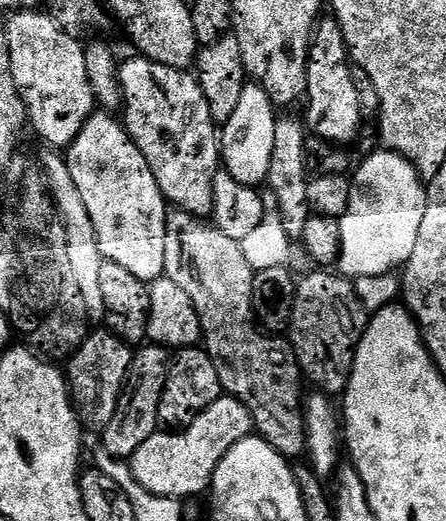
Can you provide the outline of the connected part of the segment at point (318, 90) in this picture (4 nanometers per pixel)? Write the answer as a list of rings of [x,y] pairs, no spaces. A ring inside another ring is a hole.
[[[323,19],[316,24],[311,38],[311,50],[305,54],[305,64],[307,66],[305,125],[310,136],[320,137],[335,145],[350,146],[350,141],[358,135],[359,128],[365,124],[365,118],[357,99],[357,87],[353,87],[347,44],[341,27],[334,19],[327,21]]]

